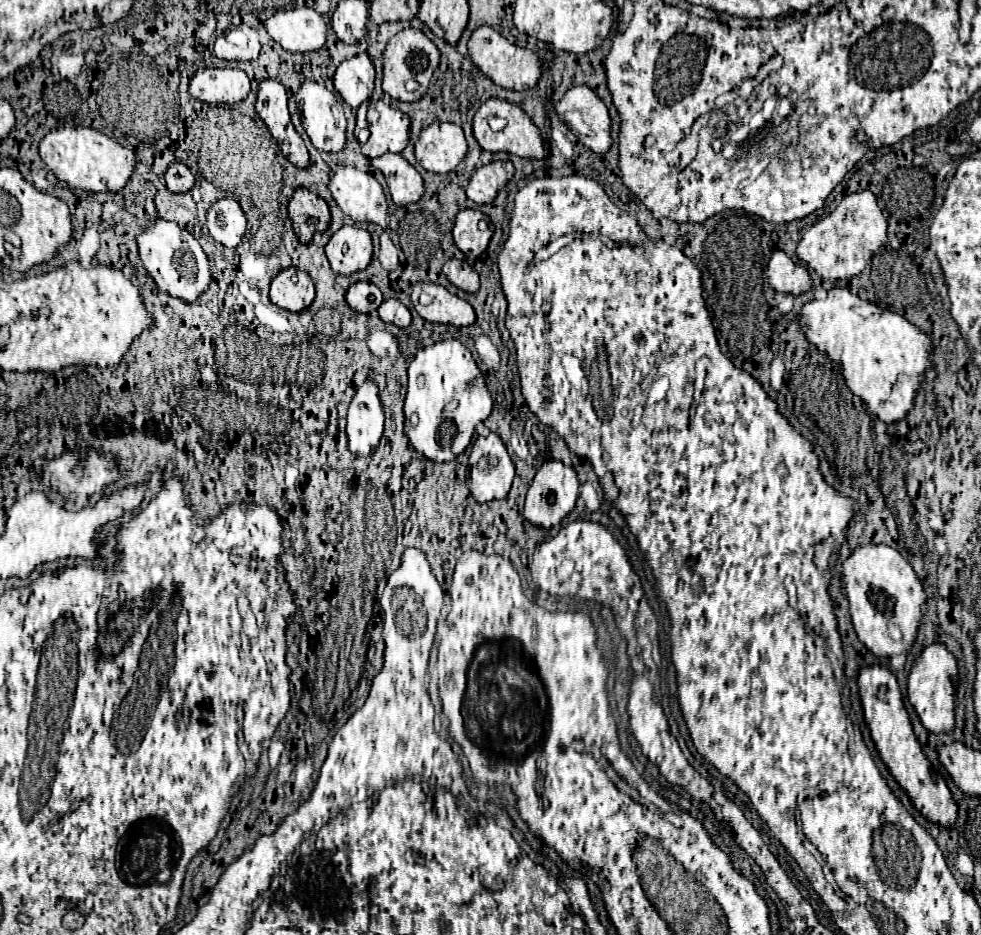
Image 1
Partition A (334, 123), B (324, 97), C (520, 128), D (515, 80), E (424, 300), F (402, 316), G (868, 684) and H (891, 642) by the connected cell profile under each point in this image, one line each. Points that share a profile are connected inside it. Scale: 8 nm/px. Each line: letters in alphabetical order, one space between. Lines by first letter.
A B
C
D
E
F
G
H

